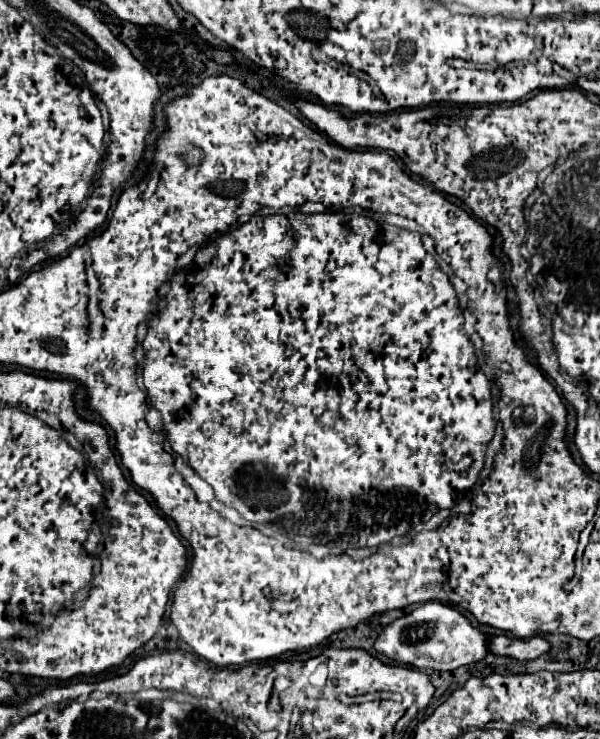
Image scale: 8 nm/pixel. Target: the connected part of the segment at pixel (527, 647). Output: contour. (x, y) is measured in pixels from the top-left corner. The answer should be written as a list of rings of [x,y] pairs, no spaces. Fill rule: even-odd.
[[[494,636],[488,640],[490,654],[506,656],[514,660],[534,660],[550,650],[550,644],[538,636],[534,638],[508,638],[508,636]]]

